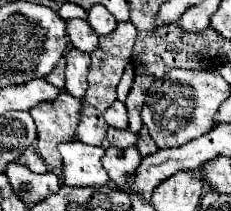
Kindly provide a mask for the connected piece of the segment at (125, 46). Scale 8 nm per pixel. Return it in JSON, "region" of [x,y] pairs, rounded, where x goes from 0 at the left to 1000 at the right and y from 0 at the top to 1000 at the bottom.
{"region":[[[511,104],[502,142],[442,171],[433,199],[424,199],[424,227],[390,256],[398,303],[390,303],[390,341],[381,341],[381,427],[355,464],[346,578],[338,578],[320,664],[390,682],[390,692],[442,692],[442,664],[459,654],[459,616],[468,616],[468,588],[450,569],[450,521],[502,474],[502,408],[528,370],[528,341],[537,341],[545,303],[563,294],[589,161],[597,152],[580,142],[580,123],[563,104]]]}

